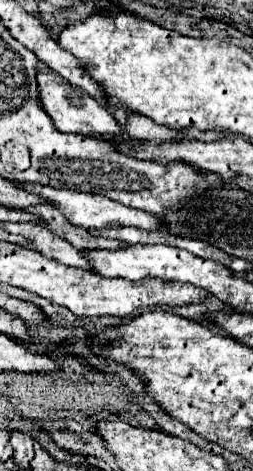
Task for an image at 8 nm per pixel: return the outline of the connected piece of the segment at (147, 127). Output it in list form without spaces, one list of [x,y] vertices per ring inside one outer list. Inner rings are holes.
[[[129,115],[129,123],[125,125],[125,133],[131,139],[141,139],[141,141],[151,141],[151,143],[163,143],[163,141],[177,141],[183,139],[181,133],[169,129],[169,127],[161,127],[157,123],[153,123],[149,117],[145,115]]]

